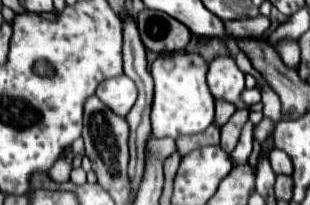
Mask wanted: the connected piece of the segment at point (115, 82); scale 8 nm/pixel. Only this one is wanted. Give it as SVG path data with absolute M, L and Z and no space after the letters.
M118 75L112 79L106 79L96 89L96 95L118 115L126 117L126 113L132 109L132 105L138 99L138 87L128 75Z

